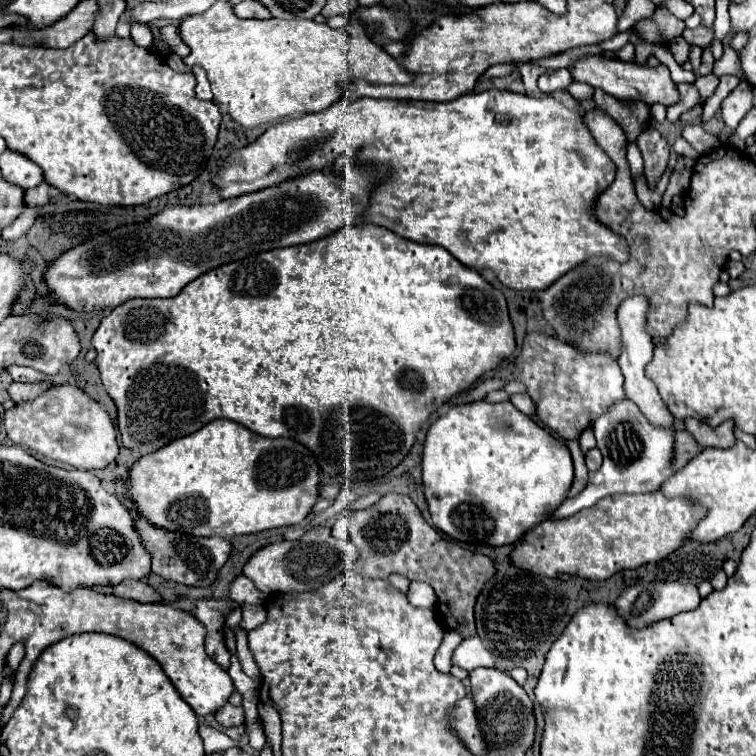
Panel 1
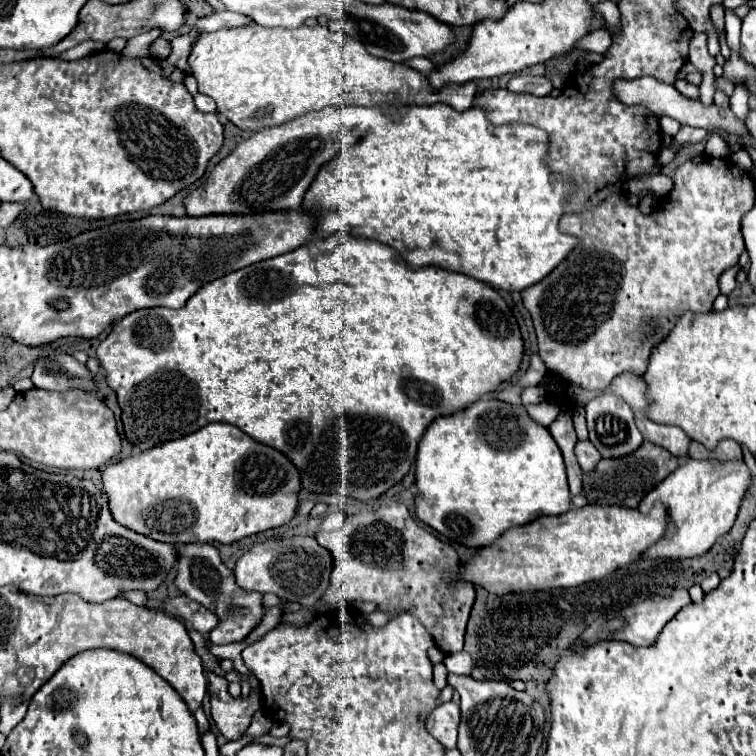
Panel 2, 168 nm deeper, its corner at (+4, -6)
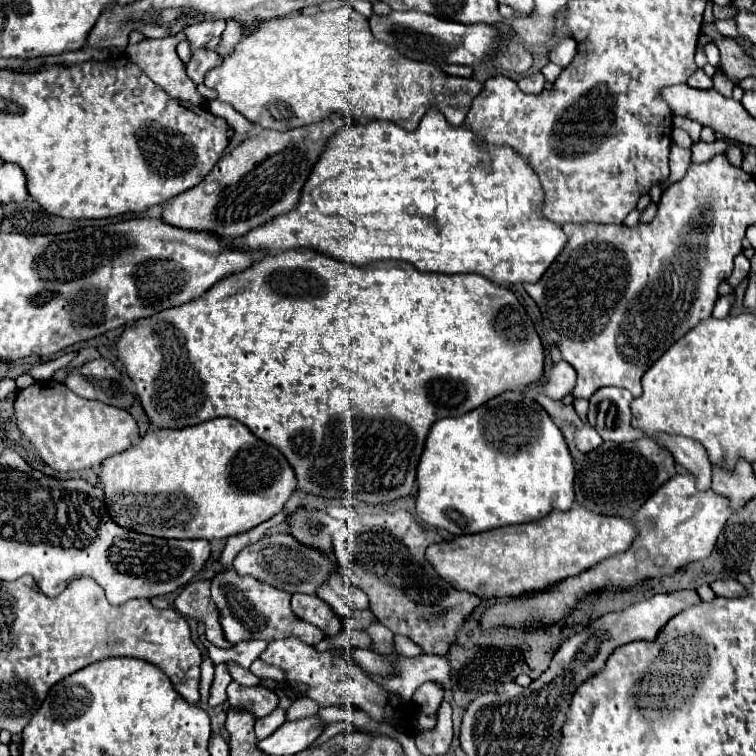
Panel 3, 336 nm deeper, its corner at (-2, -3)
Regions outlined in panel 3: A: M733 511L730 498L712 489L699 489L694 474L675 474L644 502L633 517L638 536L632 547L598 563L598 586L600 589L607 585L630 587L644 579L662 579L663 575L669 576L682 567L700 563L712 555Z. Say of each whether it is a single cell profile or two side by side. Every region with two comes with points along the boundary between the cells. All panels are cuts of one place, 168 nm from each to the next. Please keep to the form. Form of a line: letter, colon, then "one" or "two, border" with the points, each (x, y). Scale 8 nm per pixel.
A: one

